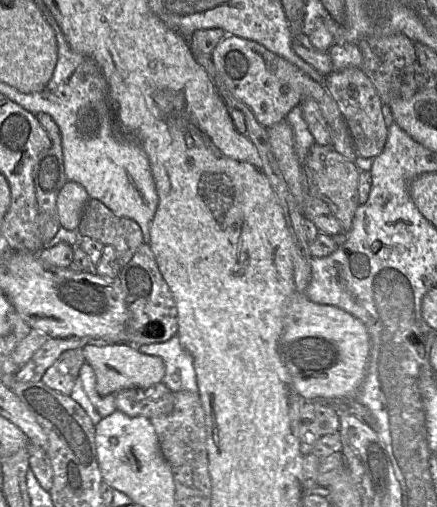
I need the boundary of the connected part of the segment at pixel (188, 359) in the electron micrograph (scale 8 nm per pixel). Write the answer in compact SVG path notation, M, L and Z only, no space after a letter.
M178 333L168 341L145 344L138 350L147 355L160 357L165 364L162 383L173 393L198 392L196 373L191 354L183 347Z

